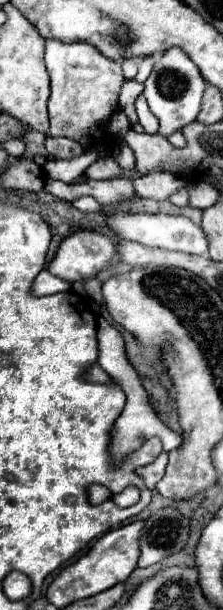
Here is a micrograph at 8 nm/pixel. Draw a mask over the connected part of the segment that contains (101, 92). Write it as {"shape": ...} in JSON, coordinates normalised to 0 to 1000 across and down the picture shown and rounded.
{"shape":[[[206,66],[206,111],[224,121],[224,141],[233,154],[215,164],[215,184],[224,184],[224,216],[215,223],[296,223],[332,226],[377,236],[377,243],[404,243],[422,233],[493,233],[502,226],[475,216],[484,193],[529,180],[529,154],[538,141],[556,134],[547,111],[529,102],[475,95],[448,89],[439,79],[386,69],[260,69],[260,66]]]}

